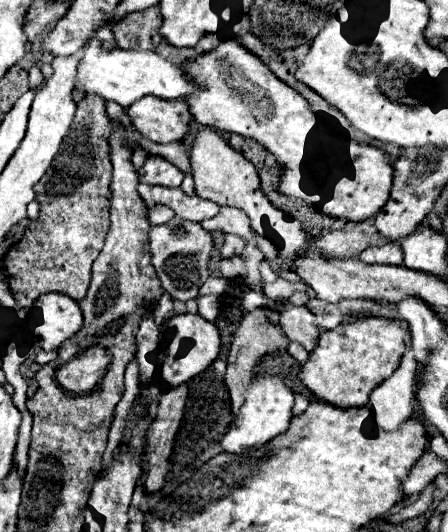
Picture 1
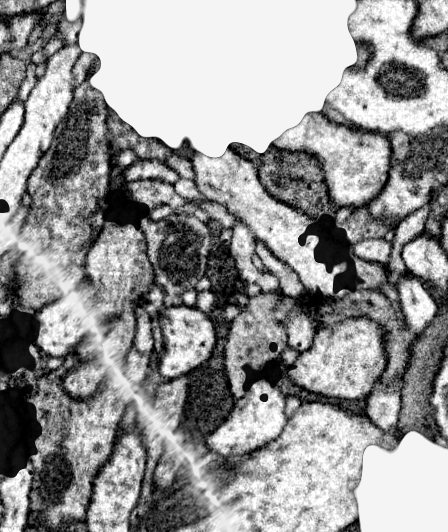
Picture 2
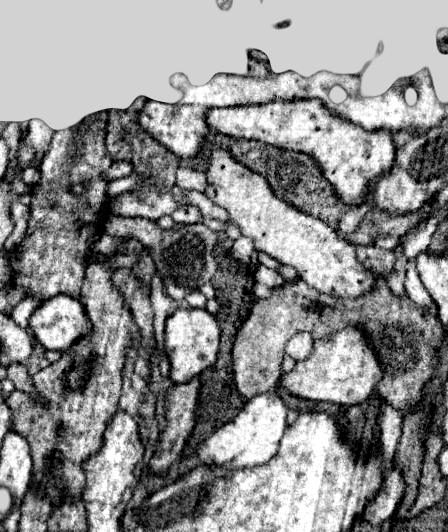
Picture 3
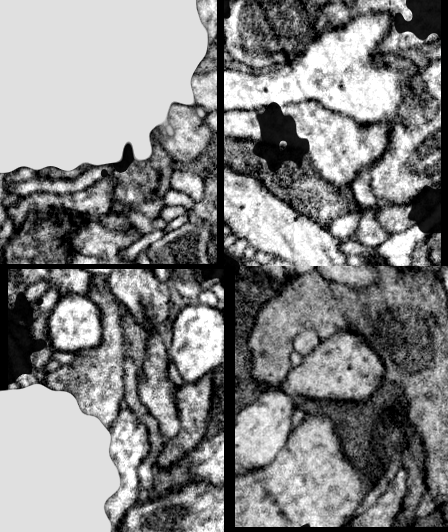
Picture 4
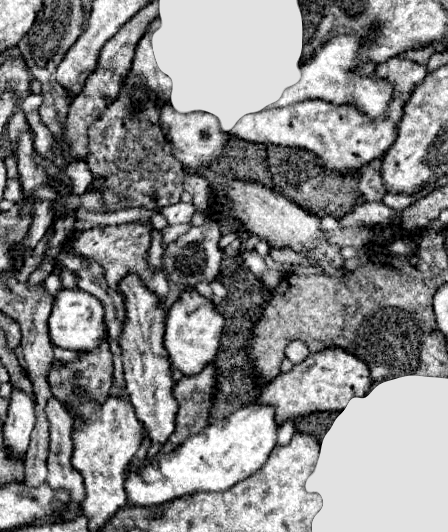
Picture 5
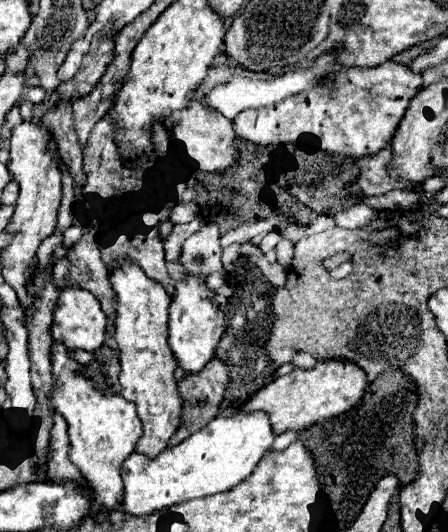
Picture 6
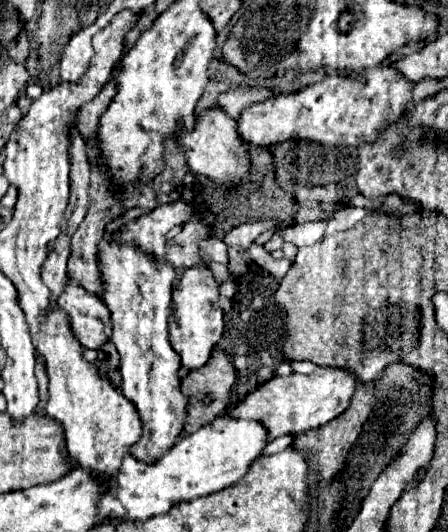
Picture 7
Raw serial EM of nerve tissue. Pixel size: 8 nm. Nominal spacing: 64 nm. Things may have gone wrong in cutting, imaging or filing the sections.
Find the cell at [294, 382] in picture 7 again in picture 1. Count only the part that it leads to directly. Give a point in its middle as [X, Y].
[351, 361]

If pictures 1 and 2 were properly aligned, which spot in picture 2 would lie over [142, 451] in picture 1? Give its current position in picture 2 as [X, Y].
[147, 456]

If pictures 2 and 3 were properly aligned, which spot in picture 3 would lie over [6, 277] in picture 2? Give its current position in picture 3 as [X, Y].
[1, 272]

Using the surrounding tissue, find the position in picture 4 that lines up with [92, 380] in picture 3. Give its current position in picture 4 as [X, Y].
[99, 382]

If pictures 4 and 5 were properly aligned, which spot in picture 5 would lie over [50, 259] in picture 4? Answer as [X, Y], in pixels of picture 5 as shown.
[57, 261]

